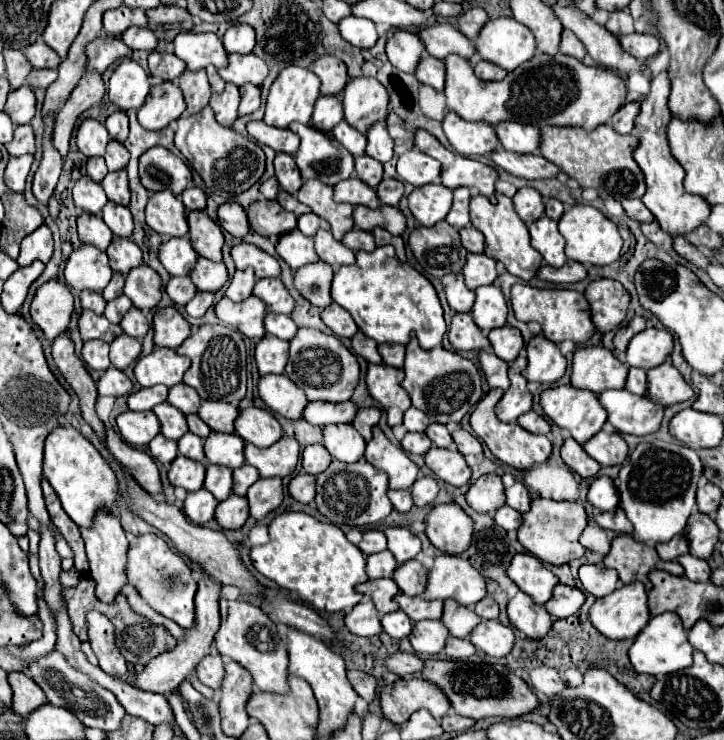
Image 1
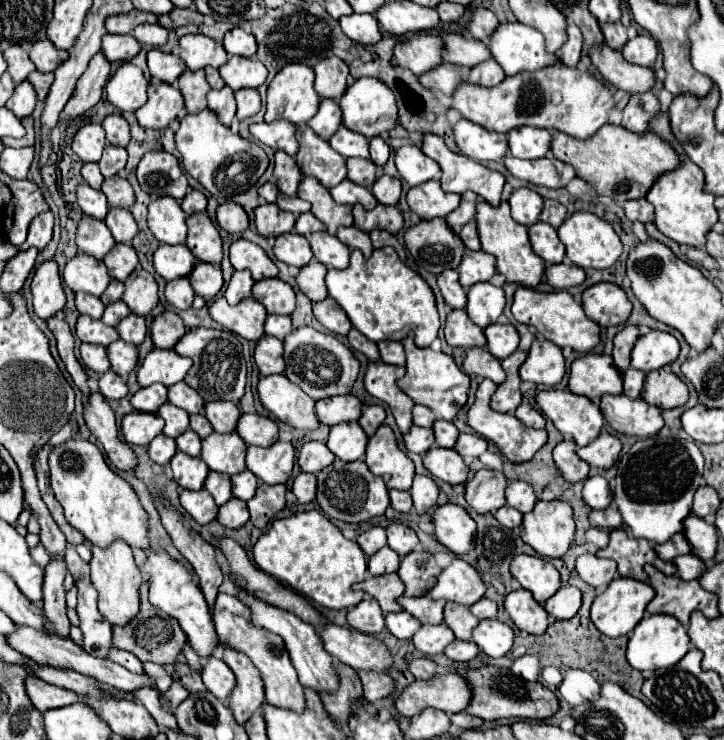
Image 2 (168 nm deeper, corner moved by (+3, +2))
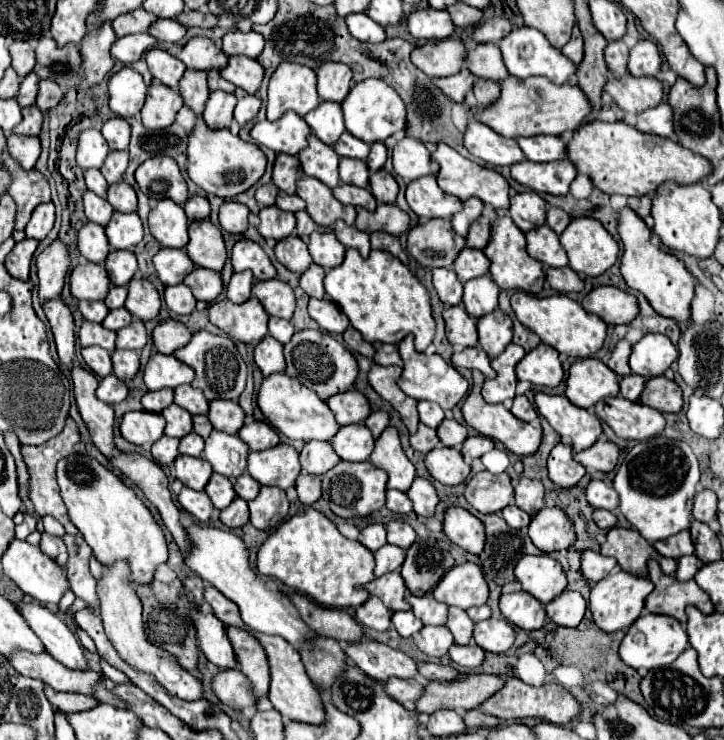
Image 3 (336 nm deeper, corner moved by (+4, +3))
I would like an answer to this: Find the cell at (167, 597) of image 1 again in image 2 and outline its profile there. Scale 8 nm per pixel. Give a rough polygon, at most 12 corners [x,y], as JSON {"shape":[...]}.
{"shape":[[149,550],[149,602],[175,618],[201,658],[217,646],[193,572]]}

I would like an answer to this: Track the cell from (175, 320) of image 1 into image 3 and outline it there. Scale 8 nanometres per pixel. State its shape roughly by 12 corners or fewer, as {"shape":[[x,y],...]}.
{"shape":[[176,319],[158,323],[154,347],[164,355],[190,341],[192,333]]}

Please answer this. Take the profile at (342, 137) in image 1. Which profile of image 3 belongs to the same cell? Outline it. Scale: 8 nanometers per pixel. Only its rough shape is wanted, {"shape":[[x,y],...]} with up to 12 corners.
{"shape":[[348,131],[334,143],[340,157],[366,159],[370,145]]}

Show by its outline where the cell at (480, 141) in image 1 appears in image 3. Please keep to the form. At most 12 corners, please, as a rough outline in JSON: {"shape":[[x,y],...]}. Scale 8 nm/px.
{"shape":[[472,121],[464,145],[490,165],[524,161],[516,139]]}

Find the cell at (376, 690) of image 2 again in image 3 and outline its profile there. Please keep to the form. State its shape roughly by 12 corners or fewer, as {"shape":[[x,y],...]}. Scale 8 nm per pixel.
{"shape":[[388,679],[386,693],[398,703],[414,703],[424,685],[414,679]]}

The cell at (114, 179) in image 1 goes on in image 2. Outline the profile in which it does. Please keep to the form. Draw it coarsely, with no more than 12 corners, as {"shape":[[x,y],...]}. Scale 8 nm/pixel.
{"shape":[[105,178],[101,192],[111,206],[129,208],[135,194],[127,178]]}

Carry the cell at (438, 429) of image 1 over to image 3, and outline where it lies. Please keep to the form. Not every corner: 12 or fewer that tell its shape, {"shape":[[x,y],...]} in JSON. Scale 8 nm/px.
{"shape":[[444,419],[438,437],[446,447],[462,447],[468,431],[456,419]]}

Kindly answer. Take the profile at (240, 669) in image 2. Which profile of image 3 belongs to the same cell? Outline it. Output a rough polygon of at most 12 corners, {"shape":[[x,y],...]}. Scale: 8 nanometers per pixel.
{"shape":[[226,627],[238,669],[252,681],[256,697],[270,685],[268,659],[254,635]]}

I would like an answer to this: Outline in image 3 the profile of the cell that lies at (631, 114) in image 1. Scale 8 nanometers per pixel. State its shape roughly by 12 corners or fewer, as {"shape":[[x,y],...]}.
{"shape":[[668,103],[636,117],[636,129],[674,137],[672,107]]}

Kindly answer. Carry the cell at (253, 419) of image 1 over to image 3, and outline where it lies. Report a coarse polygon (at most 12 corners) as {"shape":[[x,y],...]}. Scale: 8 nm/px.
{"shape":[[264,421],[246,423],[240,433],[252,451],[280,443],[278,433]]}

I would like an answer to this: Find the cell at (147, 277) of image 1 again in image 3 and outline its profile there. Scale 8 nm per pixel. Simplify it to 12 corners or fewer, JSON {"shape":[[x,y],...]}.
{"shape":[[136,275],[124,307],[134,319],[150,321],[160,313],[160,295]]}

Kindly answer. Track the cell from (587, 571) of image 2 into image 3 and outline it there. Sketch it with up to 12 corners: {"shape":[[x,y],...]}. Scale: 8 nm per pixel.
{"shape":[[598,551],[582,553],[582,575],[592,583],[618,567]]}

